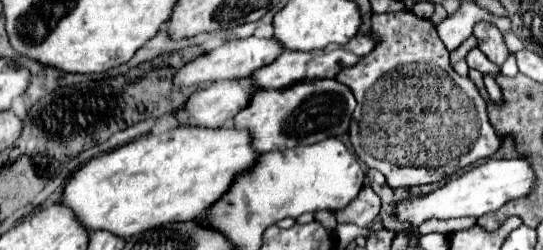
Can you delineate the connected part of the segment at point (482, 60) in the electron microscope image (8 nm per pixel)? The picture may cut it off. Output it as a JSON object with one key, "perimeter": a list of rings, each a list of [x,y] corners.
{"perimeter":[[[474,48],[474,50],[466,56],[466,62],[468,62],[470,68],[476,68],[478,72],[488,74],[488,76],[492,76],[492,78],[496,78],[496,76],[500,74],[500,68],[494,66],[494,62],[490,62],[484,54],[480,54],[478,48]]]}

